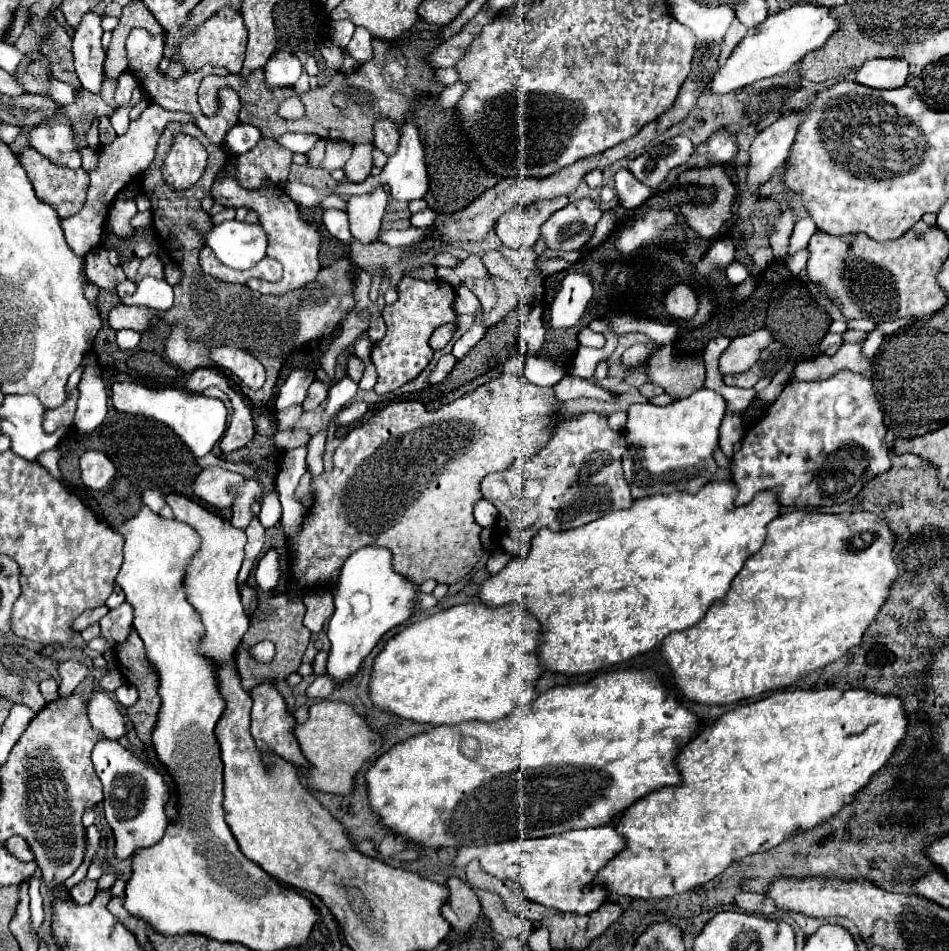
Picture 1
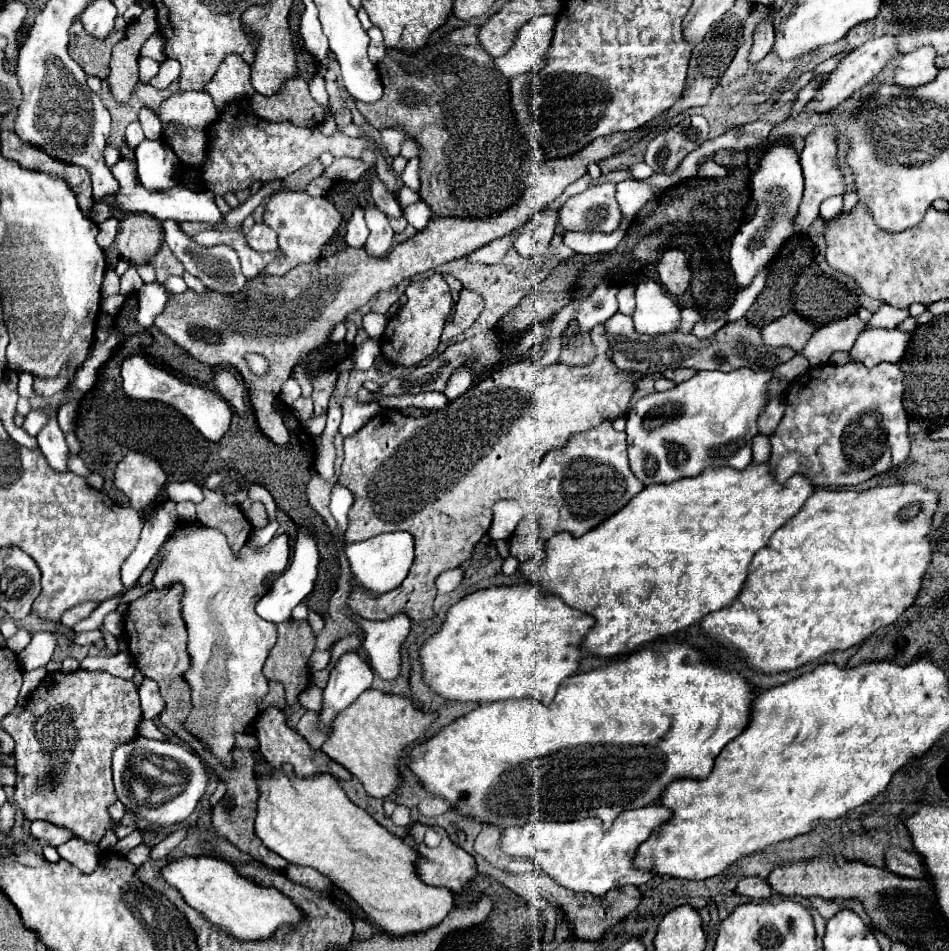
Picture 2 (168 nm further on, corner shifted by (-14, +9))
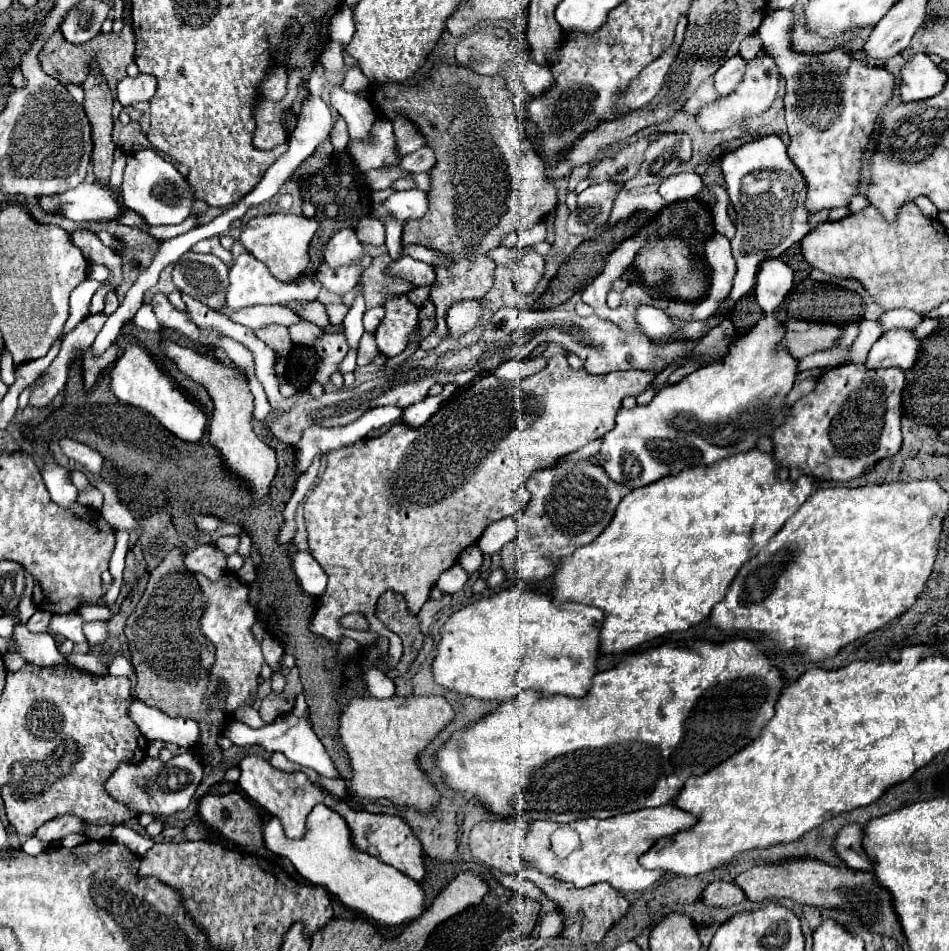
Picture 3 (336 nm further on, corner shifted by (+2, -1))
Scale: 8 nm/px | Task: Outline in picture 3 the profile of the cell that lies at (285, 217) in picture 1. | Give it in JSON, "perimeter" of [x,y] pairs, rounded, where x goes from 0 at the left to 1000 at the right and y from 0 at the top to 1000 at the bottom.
{"perimeter":[[[285,225],[267,228],[255,241],[255,259],[274,275],[282,280],[289,292],[297,297],[310,297],[327,275],[327,254],[335,242],[331,229],[320,229],[312,225]]]}

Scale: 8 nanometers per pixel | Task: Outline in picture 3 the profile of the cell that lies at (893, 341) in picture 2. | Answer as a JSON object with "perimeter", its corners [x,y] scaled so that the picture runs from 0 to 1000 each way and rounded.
{"perimeter":[[[957,345],[936,347],[917,368],[913,385],[915,387],[936,387],[948,385],[957,389],[963,385],[969,370],[969,358]]]}

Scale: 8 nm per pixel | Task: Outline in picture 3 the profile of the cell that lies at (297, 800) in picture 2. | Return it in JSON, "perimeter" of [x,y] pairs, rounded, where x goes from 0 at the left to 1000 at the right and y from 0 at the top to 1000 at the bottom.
{"perimeter":[[[341,845],[331,848],[325,858],[325,875],[316,883],[306,883],[295,864],[285,860],[278,869],[278,887],[285,896],[303,902],[327,930],[346,934],[348,940],[352,940],[362,953],[377,957],[403,974],[419,974],[424,970],[438,967],[447,959],[445,934],[413,911],[375,896],[371,892],[369,873],[362,860]]]}

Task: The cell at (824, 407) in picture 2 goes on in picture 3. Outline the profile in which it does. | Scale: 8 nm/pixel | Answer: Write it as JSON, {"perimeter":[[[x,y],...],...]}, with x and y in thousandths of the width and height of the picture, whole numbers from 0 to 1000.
{"perimeter":[[[889,383],[872,389],[858,412],[835,427],[835,435],[816,456],[816,482],[830,492],[832,503],[856,501],[862,505],[889,507],[913,498],[925,484],[942,479],[950,469],[950,410],[955,408],[948,387],[913,387]]]}

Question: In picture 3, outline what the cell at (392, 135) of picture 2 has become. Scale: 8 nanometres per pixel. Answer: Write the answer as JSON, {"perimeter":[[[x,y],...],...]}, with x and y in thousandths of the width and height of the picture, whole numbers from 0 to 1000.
{"perimeter":[[[417,122],[417,126],[413,130],[415,130],[417,151],[419,151],[419,158],[424,164],[434,162],[449,151],[449,147],[443,141],[443,137],[438,135],[438,130],[434,126],[430,126],[428,122]]]}

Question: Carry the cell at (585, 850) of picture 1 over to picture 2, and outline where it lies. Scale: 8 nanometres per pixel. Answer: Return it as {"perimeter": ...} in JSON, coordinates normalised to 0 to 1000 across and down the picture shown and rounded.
{"perimeter":[[[683,848],[653,854],[641,873],[636,873],[632,860],[615,860],[607,864],[561,862],[561,866],[533,871],[527,881],[527,892],[535,900],[563,904],[590,932],[632,944],[643,936],[664,930],[674,932],[687,923],[687,919],[681,915],[668,915],[666,902],[670,892],[704,860],[706,856],[702,850]]]}

